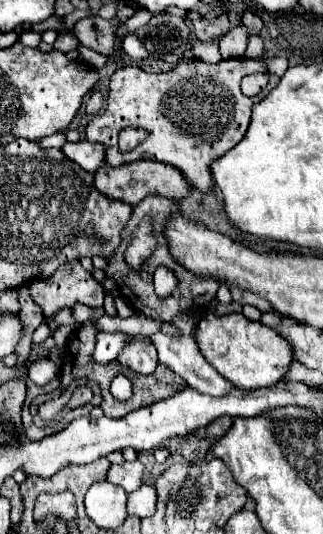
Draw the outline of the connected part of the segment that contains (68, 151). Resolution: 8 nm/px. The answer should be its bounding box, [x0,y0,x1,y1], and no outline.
[60,140,104,172]

